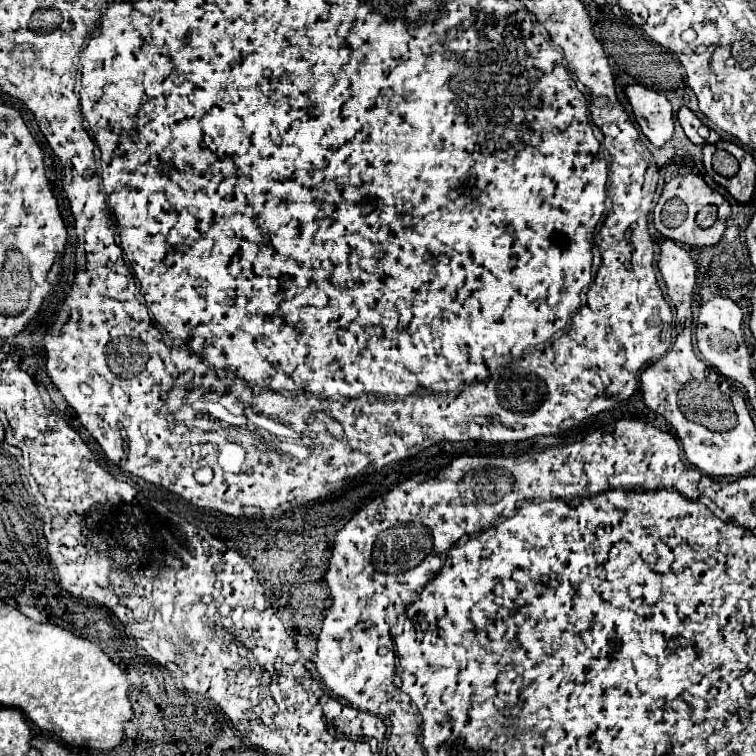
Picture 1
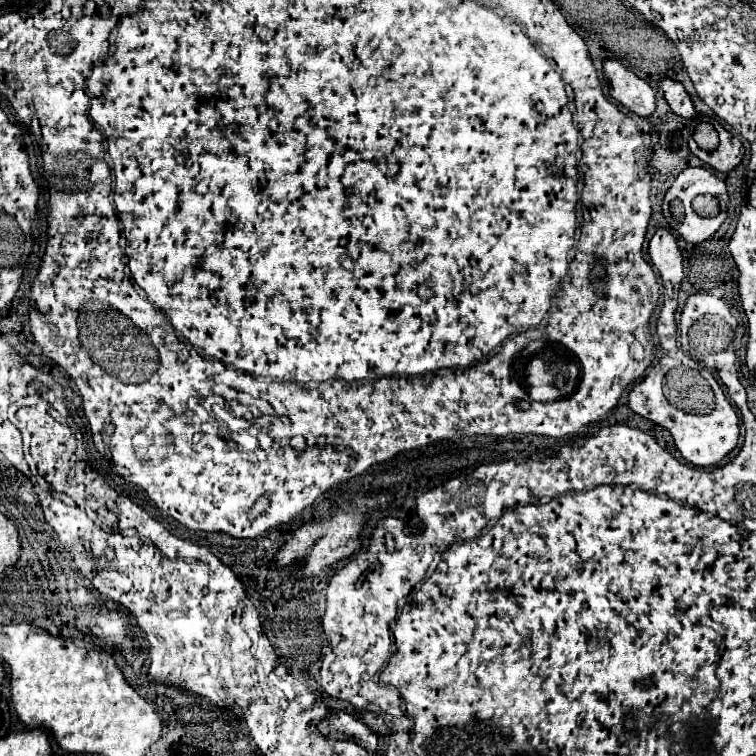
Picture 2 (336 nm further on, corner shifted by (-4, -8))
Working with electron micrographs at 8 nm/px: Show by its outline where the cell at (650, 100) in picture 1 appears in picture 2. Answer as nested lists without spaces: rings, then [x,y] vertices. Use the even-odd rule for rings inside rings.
[[[618,61],[604,63],[604,77],[610,85],[610,95],[626,109],[634,111],[640,117],[650,117],[656,111],[656,95],[652,87],[636,77],[632,71],[622,67]]]

